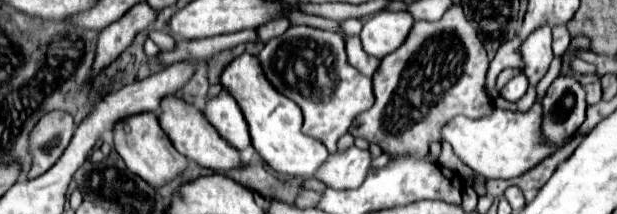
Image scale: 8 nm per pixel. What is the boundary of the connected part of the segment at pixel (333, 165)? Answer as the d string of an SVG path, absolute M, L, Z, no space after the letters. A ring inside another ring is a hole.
M357 146L337 152L323 162L323 166L317 170L315 178L323 182L327 188L333 190L347 190L347 188L357 188L367 172L371 168L371 156L369 150L359 150Z

